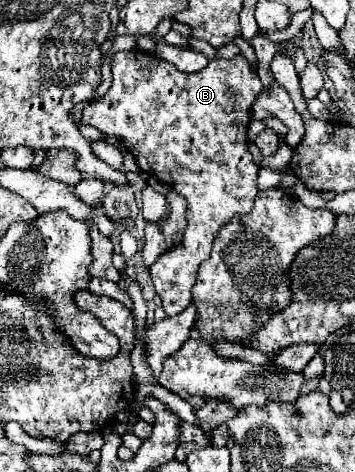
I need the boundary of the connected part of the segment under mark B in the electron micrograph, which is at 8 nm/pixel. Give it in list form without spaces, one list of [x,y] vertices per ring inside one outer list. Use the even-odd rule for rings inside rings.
[[[140,49],[114,53],[112,75],[114,79],[108,93],[84,109],[84,125],[92,125],[102,133],[116,135],[120,143],[136,157],[136,163],[144,173],[170,185],[188,201],[188,227],[184,231],[182,245],[160,255],[150,271],[154,289],[162,299],[162,309],[168,317],[174,317],[192,303],[192,287],[196,283],[198,265],[206,261],[218,229],[222,229],[222,225],[226,225],[234,215],[246,215],[254,205],[260,167],[254,163],[248,151],[246,131],[250,123],[250,107],[260,95],[262,83],[242,55],[230,61],[210,61],[198,73],[182,73],[172,63]]]

